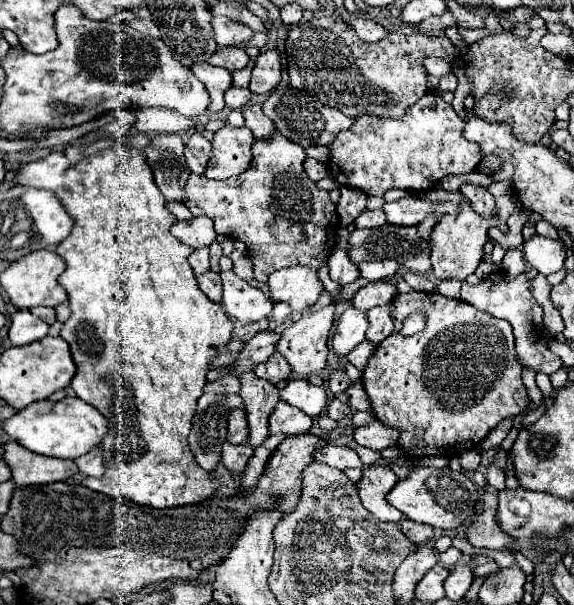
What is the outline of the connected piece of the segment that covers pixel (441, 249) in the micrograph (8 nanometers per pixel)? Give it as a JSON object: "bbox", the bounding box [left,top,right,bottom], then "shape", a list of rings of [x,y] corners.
{"bbox":[431,201,499,279],"shape":[[[469,201],[459,203],[459,211],[453,215],[443,215],[431,233],[431,261],[433,273],[437,279],[465,279],[467,275],[475,273],[477,265],[481,263],[483,245],[487,241],[487,229],[499,225],[493,219],[481,219],[469,205]]]}

